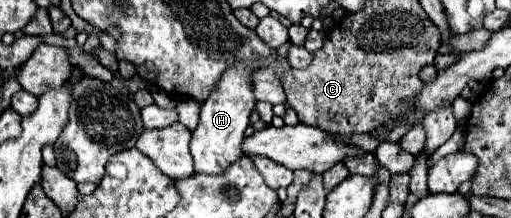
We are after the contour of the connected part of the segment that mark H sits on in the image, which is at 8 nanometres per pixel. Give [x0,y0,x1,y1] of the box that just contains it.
[190,63,256,175]

